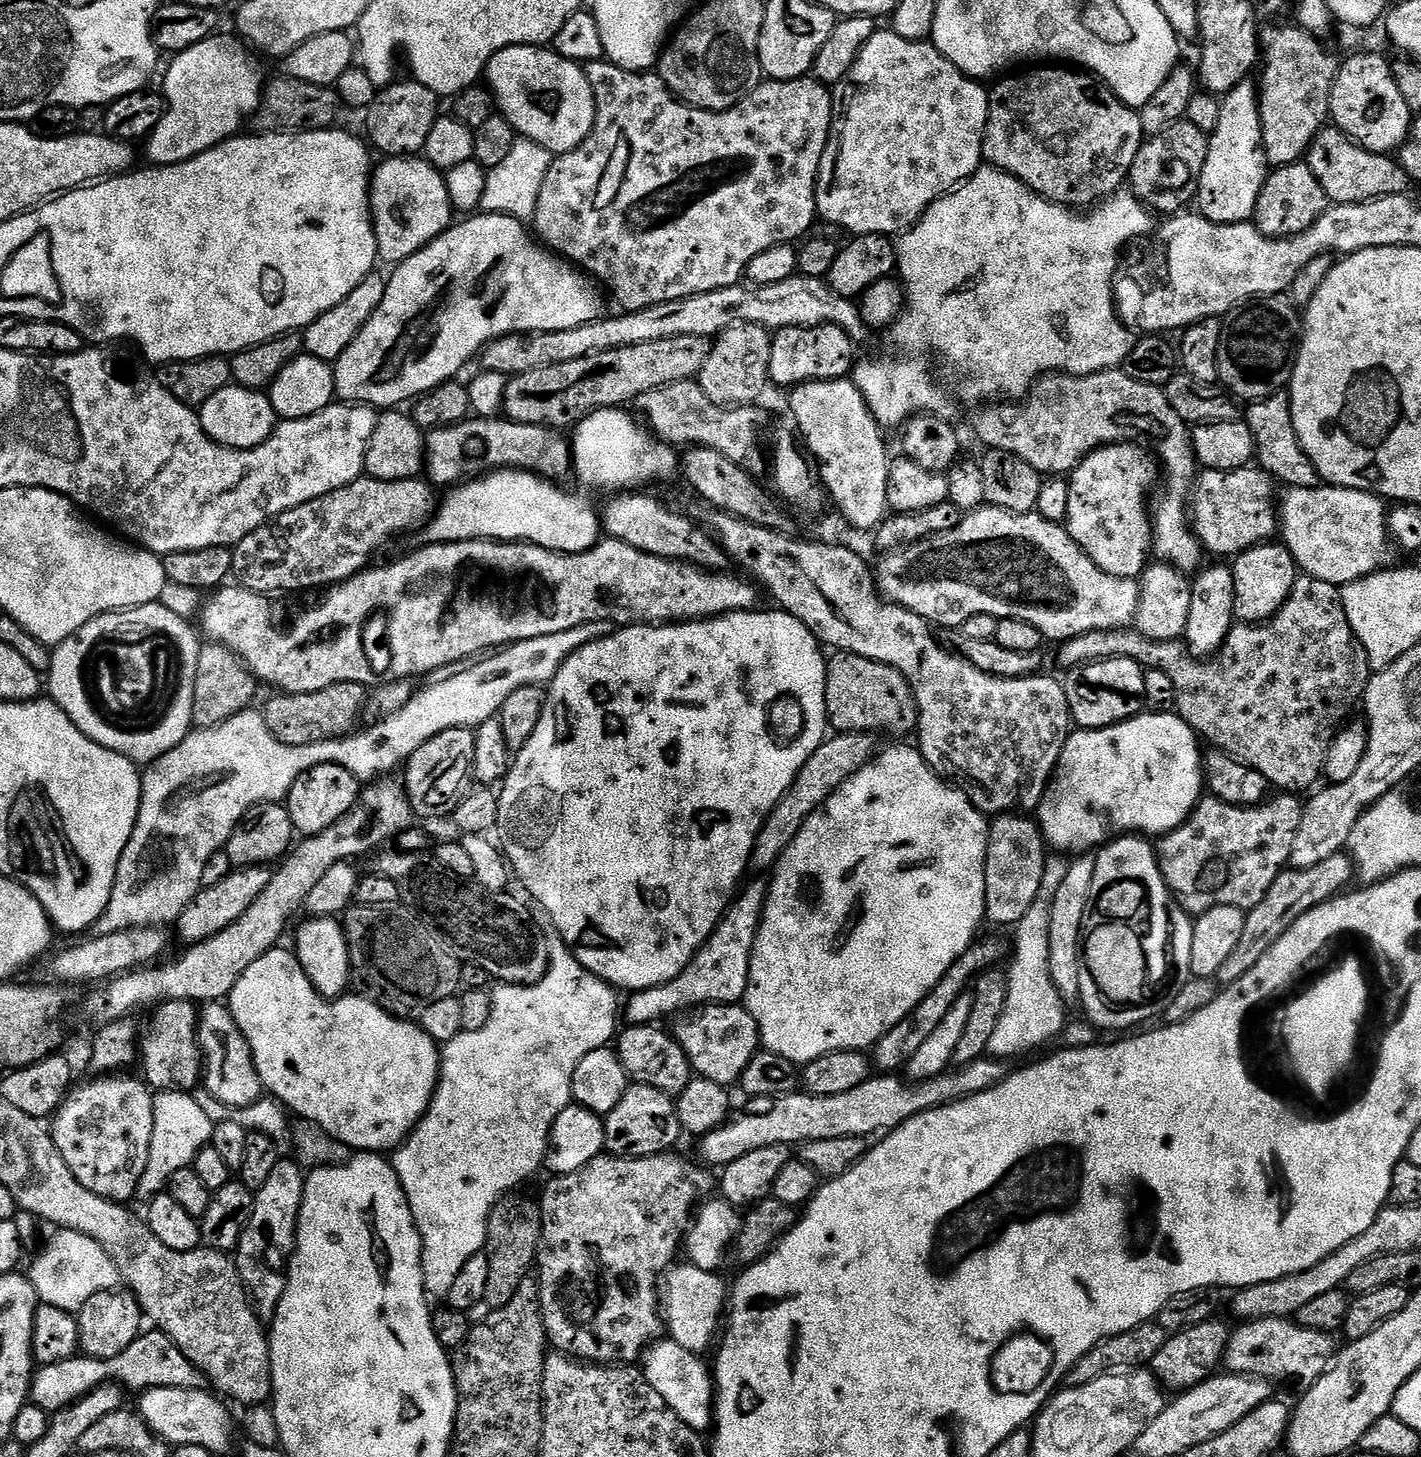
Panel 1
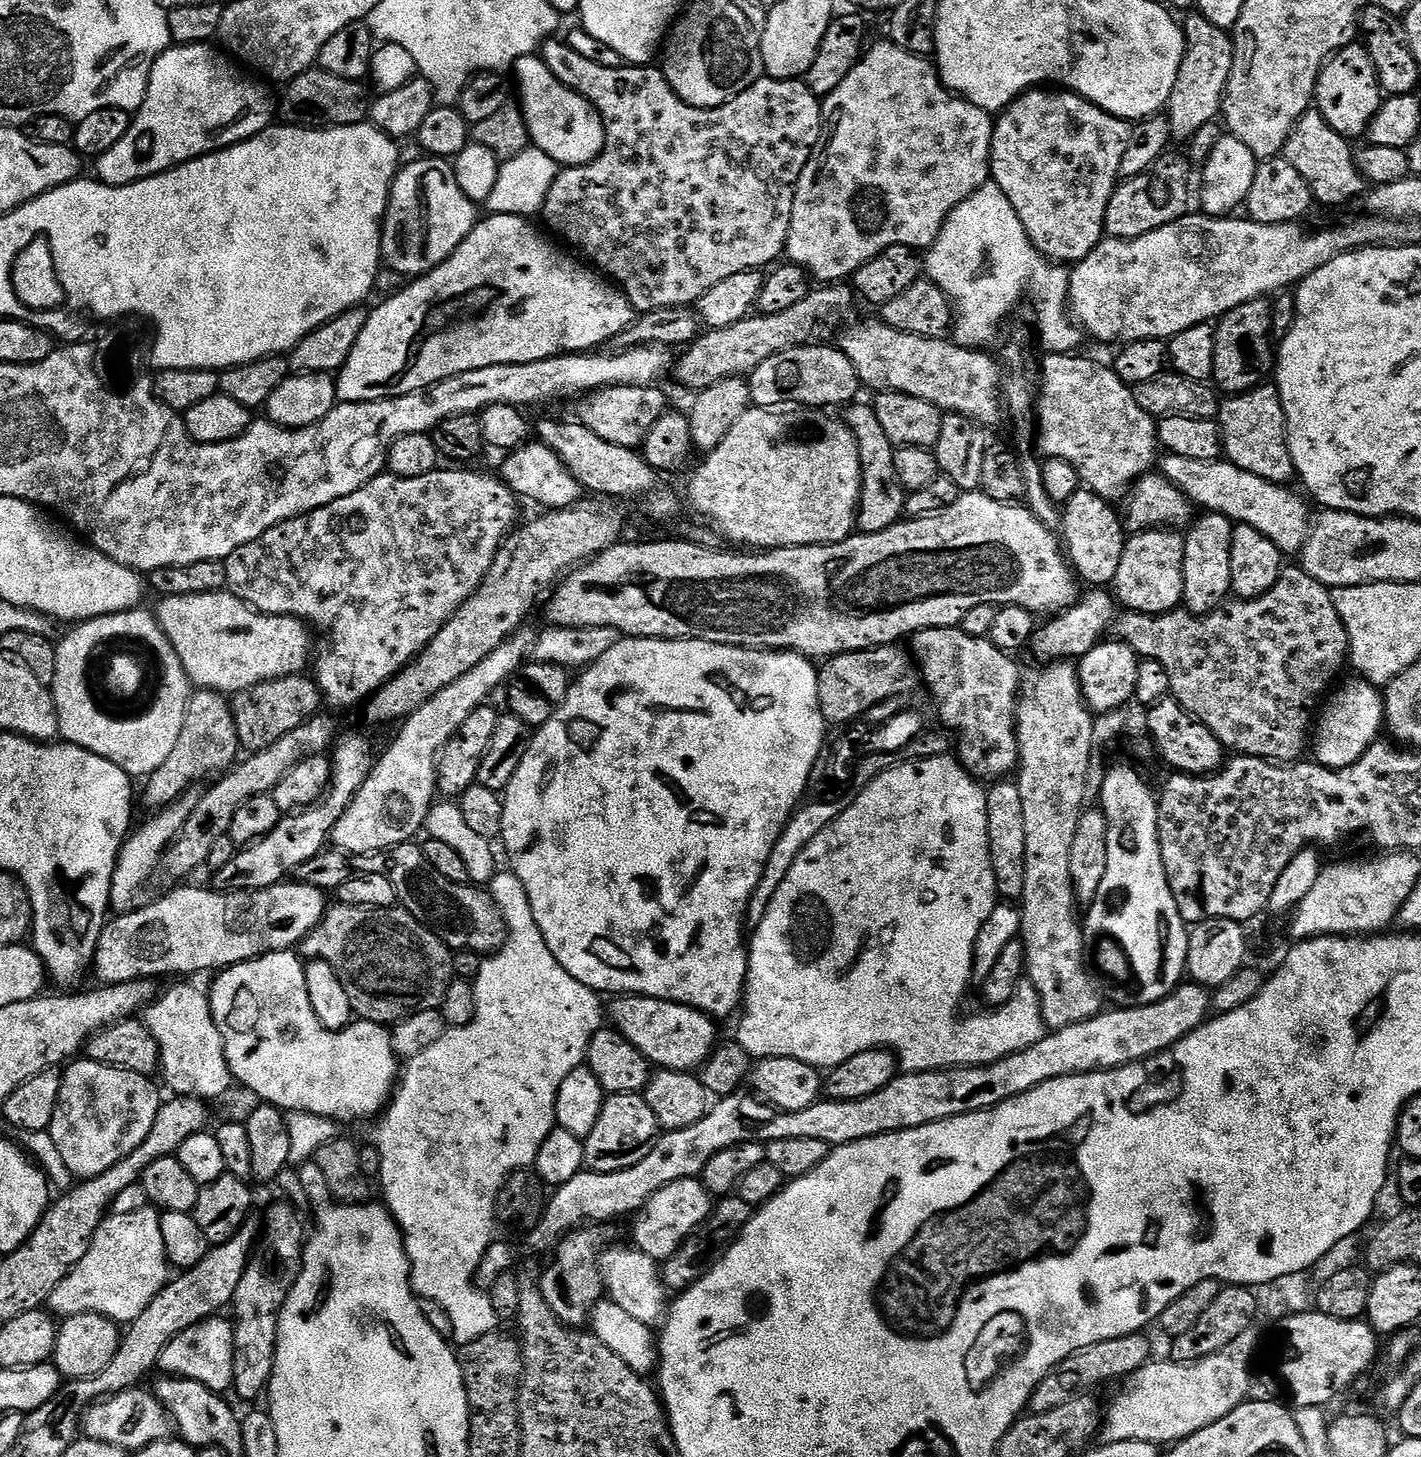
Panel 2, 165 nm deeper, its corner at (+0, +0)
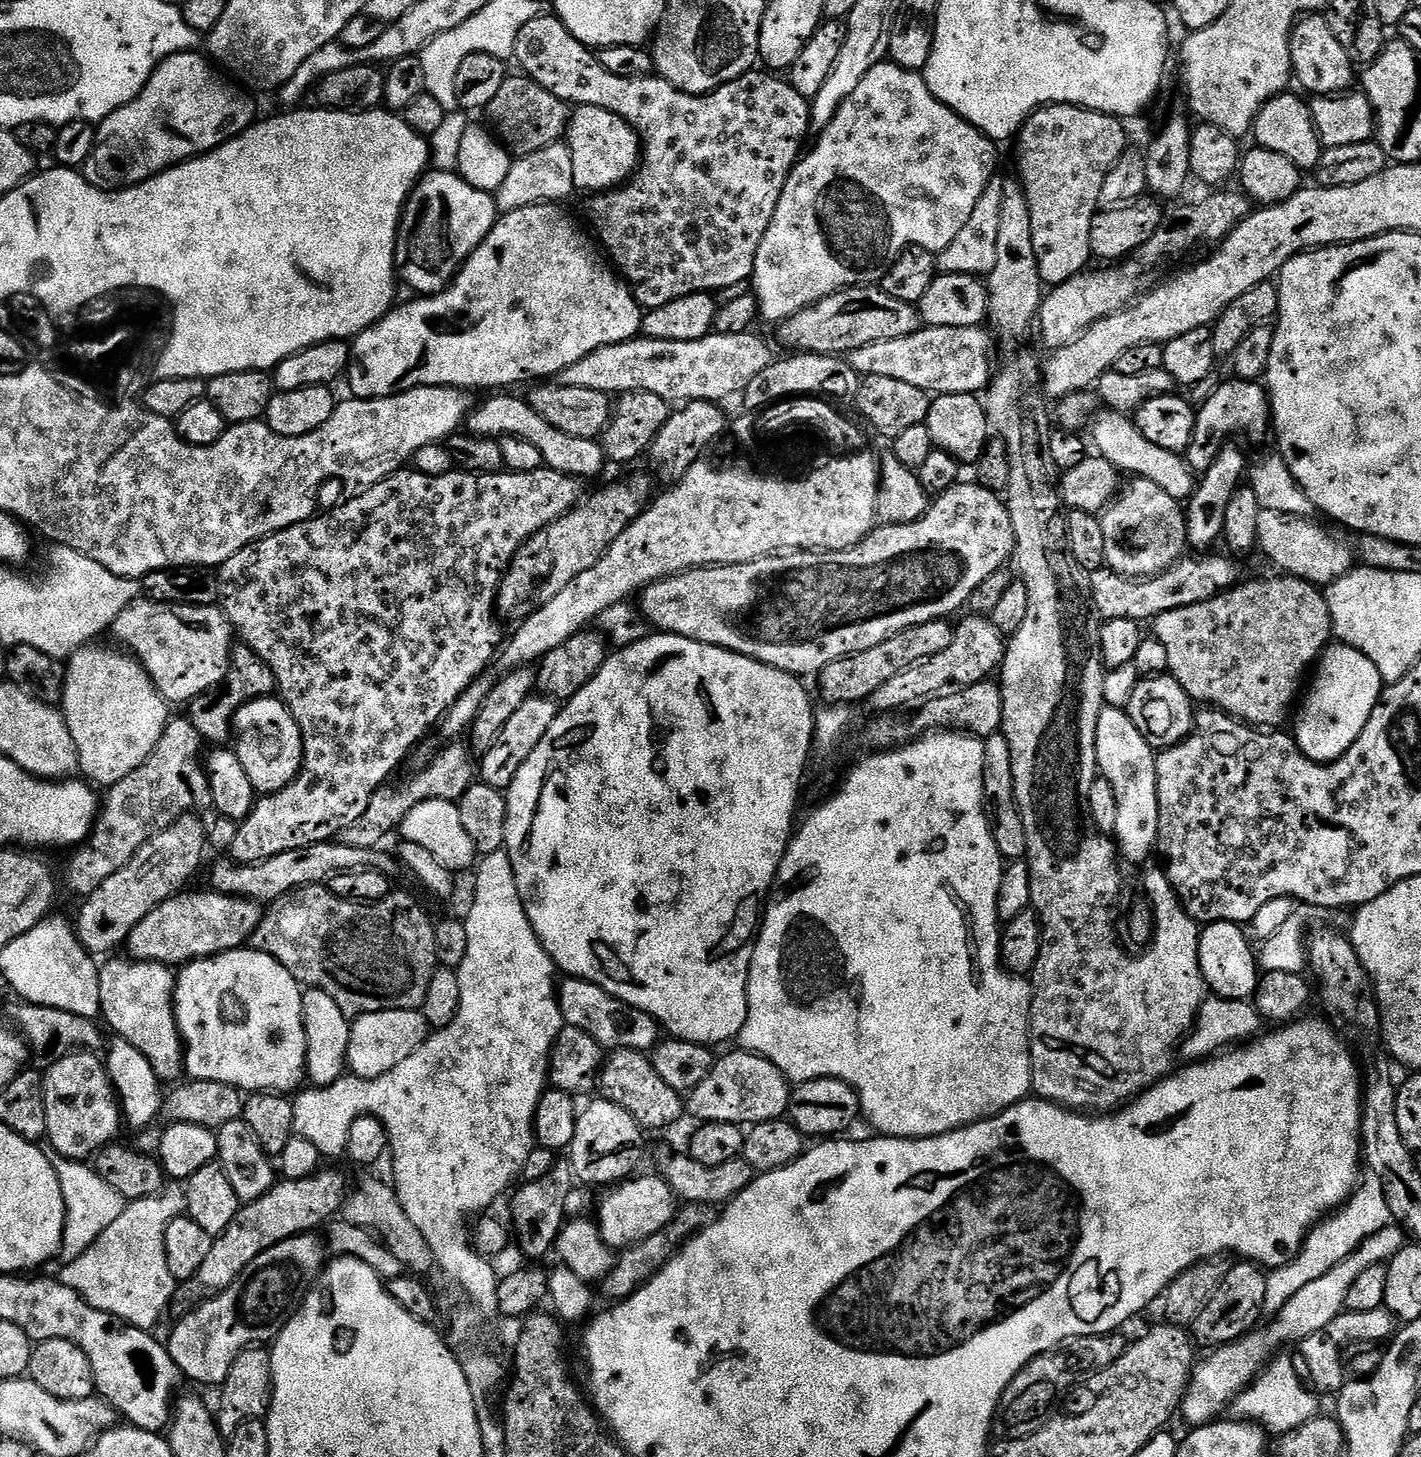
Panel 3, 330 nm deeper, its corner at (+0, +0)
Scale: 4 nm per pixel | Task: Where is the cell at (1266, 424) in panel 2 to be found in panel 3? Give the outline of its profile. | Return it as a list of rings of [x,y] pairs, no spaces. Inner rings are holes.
[[[1235,378],[1229,379],[1229,384],[1224,384],[1221,386],[1221,388],[1216,388],[1212,392],[1212,397],[1209,398],[1208,401],[1205,402],[1204,405],[1199,405],[1197,414],[1196,414],[1196,425],[1194,426],[1194,434],[1192,435],[1192,438],[1190,440],[1190,446],[1188,447],[1187,453],[1186,453],[1186,459],[1188,462],[1189,468],[1192,469],[1193,473],[1196,474],[1202,474],[1206,470],[1210,470],[1210,466],[1214,462],[1214,458],[1217,456],[1217,454],[1220,452],[1221,448],[1225,447],[1229,443],[1228,440],[1231,438],[1231,436],[1264,436],[1267,434],[1269,435],[1270,432],[1270,421],[1272,419],[1272,406],[1268,398],[1268,390],[1267,387],[1263,383],[1254,381],[1254,380],[1238,380]]]

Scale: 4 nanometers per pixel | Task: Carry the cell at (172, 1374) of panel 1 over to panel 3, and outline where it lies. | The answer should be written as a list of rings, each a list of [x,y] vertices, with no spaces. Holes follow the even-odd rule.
[[[304,1233],[303,1236],[287,1239],[286,1242],[264,1251],[230,1287],[222,1290],[222,1294],[179,1317],[180,1321],[177,1322],[172,1337],[166,1340],[166,1347],[170,1358],[174,1358],[174,1362],[187,1379],[189,1376],[200,1384],[223,1385],[225,1378],[230,1374],[230,1366],[234,1366],[238,1354],[242,1354],[250,1347],[268,1346],[275,1341],[293,1313],[299,1311],[309,1289],[315,1284],[327,1263],[328,1254],[317,1238],[317,1235]]]

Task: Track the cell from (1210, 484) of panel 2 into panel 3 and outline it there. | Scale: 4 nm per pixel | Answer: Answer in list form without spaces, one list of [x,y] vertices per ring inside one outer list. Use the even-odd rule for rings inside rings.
[[[1100,410],[1092,417],[1091,428],[1091,447],[1099,456],[1106,458],[1106,462],[1113,464],[1121,474],[1154,482],[1154,486],[1166,490],[1170,498],[1181,502],[1187,501],[1188,497],[1195,492],[1198,480],[1189,468],[1187,459],[1181,453],[1162,450],[1160,446],[1154,446],[1154,442],[1146,442],[1146,438],[1136,429],[1135,419],[1129,418],[1123,412]]]

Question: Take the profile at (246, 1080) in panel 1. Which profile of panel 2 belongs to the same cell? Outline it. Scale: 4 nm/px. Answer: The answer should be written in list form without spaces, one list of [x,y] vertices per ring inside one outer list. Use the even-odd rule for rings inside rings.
[[[192,984],[174,985],[143,1009],[142,1021],[158,1042],[160,1076],[163,1076],[169,1093],[213,1102],[234,1088],[222,1034],[212,1017],[212,1002],[205,989],[203,992]]]

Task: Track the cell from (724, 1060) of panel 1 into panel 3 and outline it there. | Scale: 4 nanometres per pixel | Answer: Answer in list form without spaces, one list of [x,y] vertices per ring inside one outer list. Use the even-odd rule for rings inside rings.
[[[564,978],[559,981],[558,995],[565,1025],[581,1028],[605,1050],[629,1048],[635,1052],[651,1053],[658,1043],[656,1020],[642,1010],[614,998],[602,986],[594,986],[585,980]]]

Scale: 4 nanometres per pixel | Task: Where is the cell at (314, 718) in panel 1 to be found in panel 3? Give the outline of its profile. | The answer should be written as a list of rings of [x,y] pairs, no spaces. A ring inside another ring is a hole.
[[[236,646],[232,650],[232,661],[228,667],[226,678],[210,692],[203,692],[198,698],[194,698],[187,705],[186,716],[192,721],[192,725],[198,730],[200,737],[212,746],[224,746],[228,739],[234,736],[234,721],[242,706],[246,706],[251,700],[258,700],[263,696],[272,696],[277,691],[276,679],[266,662],[254,654],[246,646]]]

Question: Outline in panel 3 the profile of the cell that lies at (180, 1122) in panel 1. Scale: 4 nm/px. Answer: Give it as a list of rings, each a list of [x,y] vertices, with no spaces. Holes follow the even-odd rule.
[[[45,1143],[43,1149],[50,1166],[54,1166],[54,1174],[58,1174],[58,1186],[62,1186],[64,1237],[60,1243],[58,1256],[64,1264],[69,1264],[74,1262],[74,1258],[82,1258],[82,1254],[86,1254],[86,1250],[94,1246],[102,1230],[106,1230],[106,1226],[111,1226],[118,1219],[118,1214],[122,1214],[126,1201],[122,1198],[122,1194],[118,1194],[118,1190],[102,1182],[95,1167],[58,1154],[58,1150],[54,1150],[54,1146],[50,1143]]]

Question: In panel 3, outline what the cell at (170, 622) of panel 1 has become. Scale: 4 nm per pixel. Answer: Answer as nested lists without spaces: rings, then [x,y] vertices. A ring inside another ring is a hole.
[[[96,647],[79,648],[67,661],[62,711],[66,726],[70,730],[70,738],[74,738],[74,746],[80,755],[83,779],[107,790],[113,784],[122,782],[126,774],[134,774],[134,770],[138,770],[138,766],[142,766],[142,762],[150,758],[168,725],[170,705],[152,684],[152,679],[139,660],[119,651],[107,652],[104,648]]]

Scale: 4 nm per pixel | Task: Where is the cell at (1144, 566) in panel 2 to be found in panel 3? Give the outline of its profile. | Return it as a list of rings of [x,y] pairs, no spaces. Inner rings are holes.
[[[1129,479],[1100,516],[1102,534],[1106,537],[1105,565],[1131,580],[1162,575],[1182,559],[1189,547],[1187,521],[1181,501],[1170,498],[1166,490],[1154,486],[1149,480]]]

